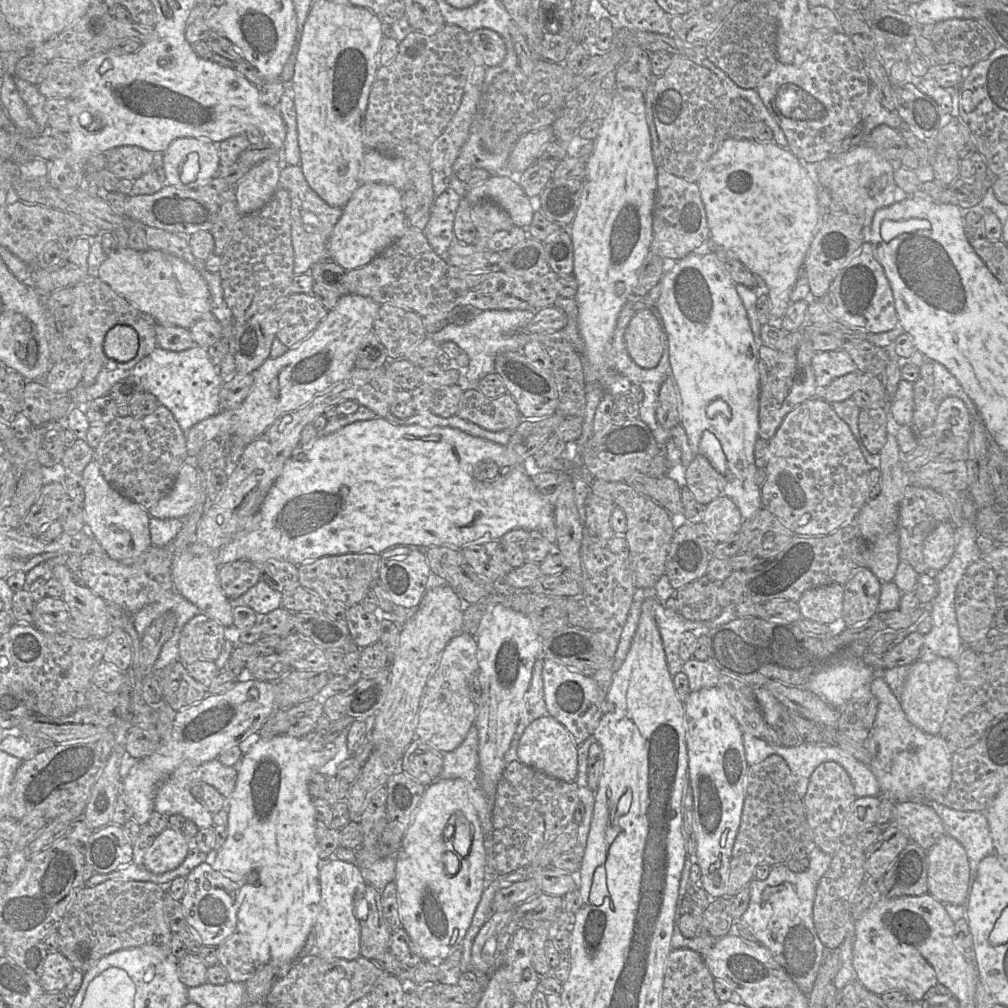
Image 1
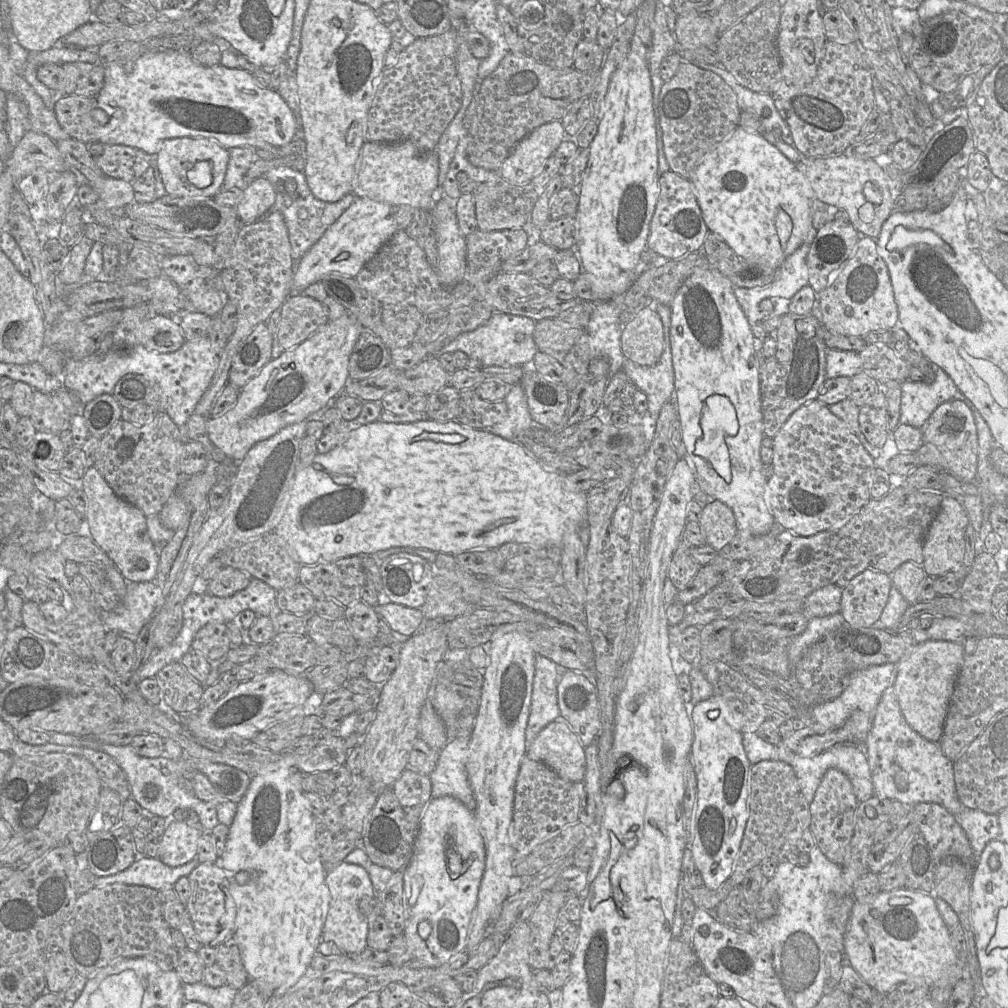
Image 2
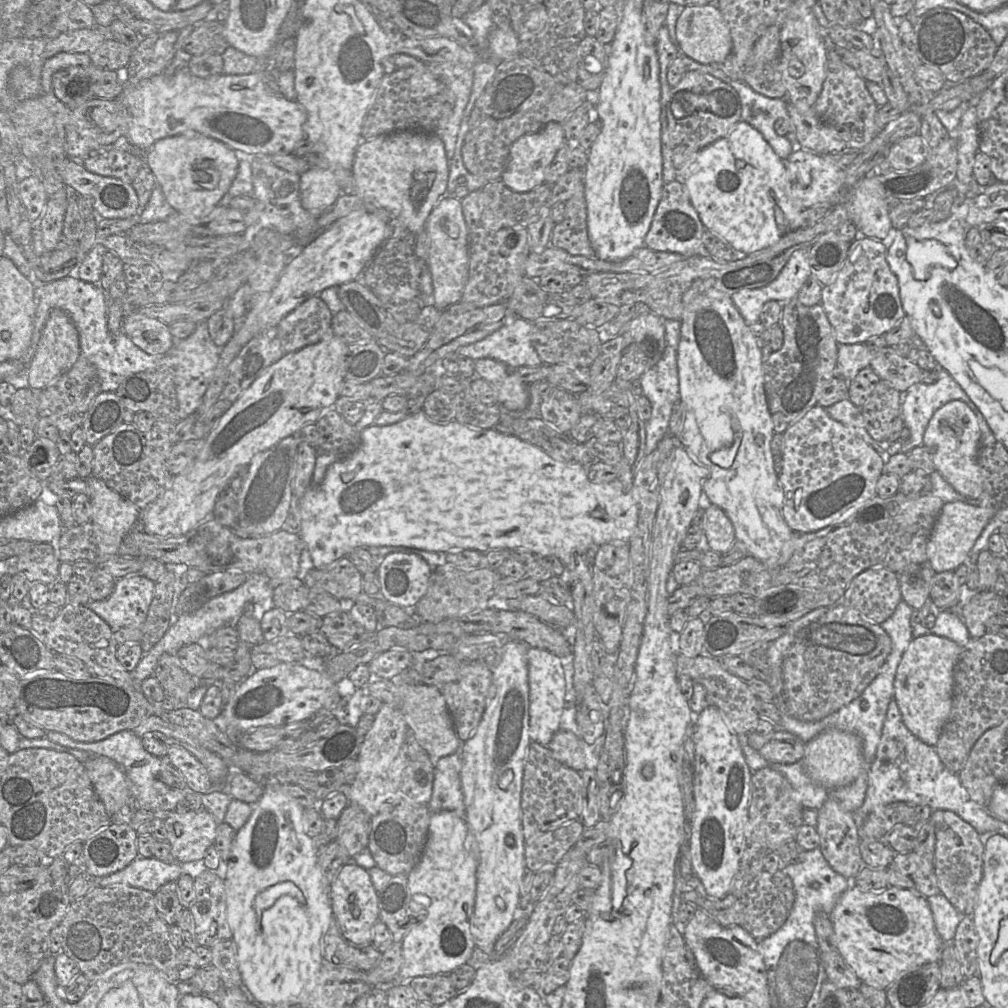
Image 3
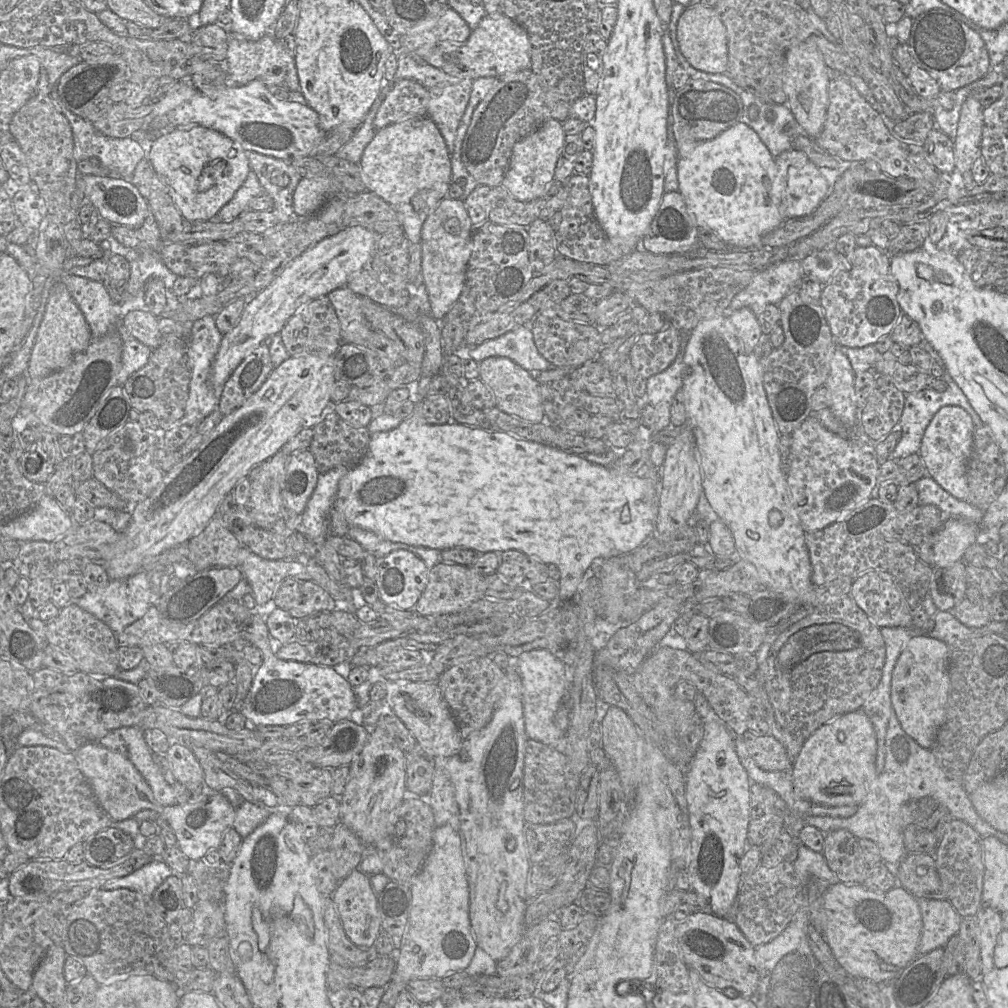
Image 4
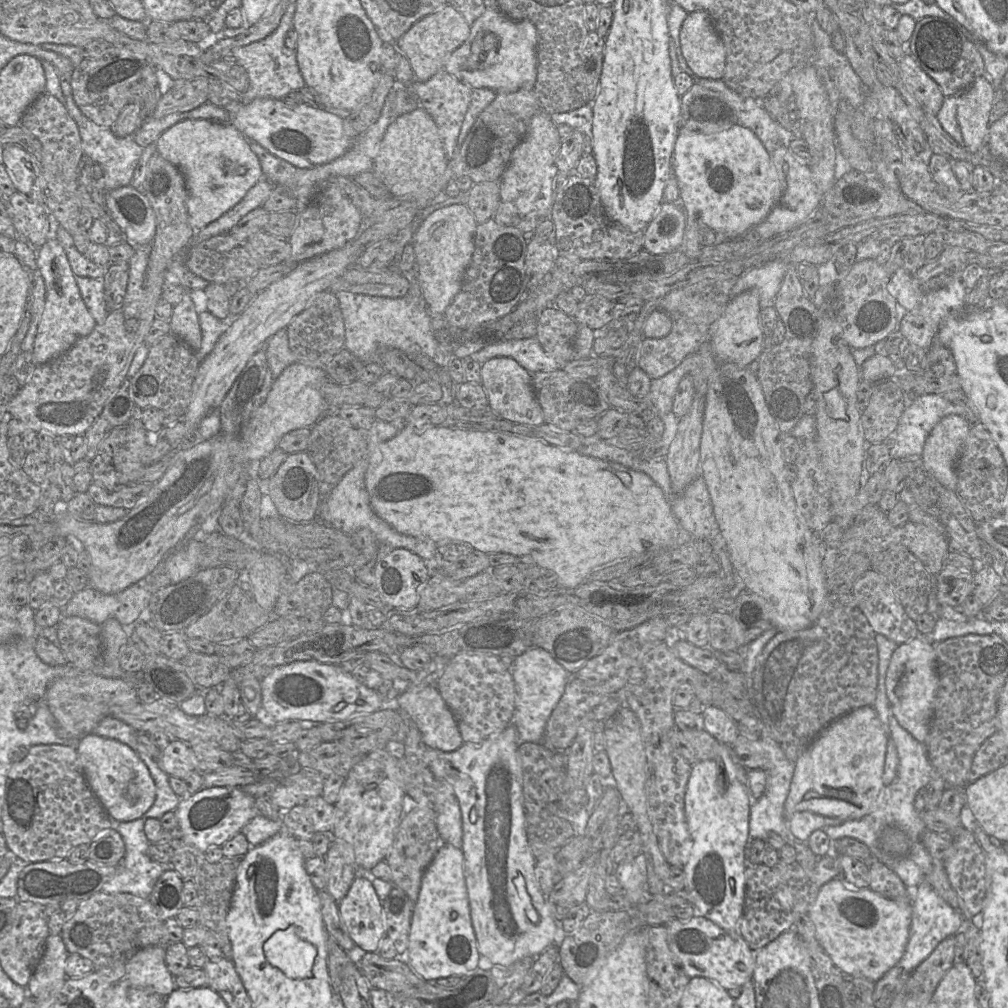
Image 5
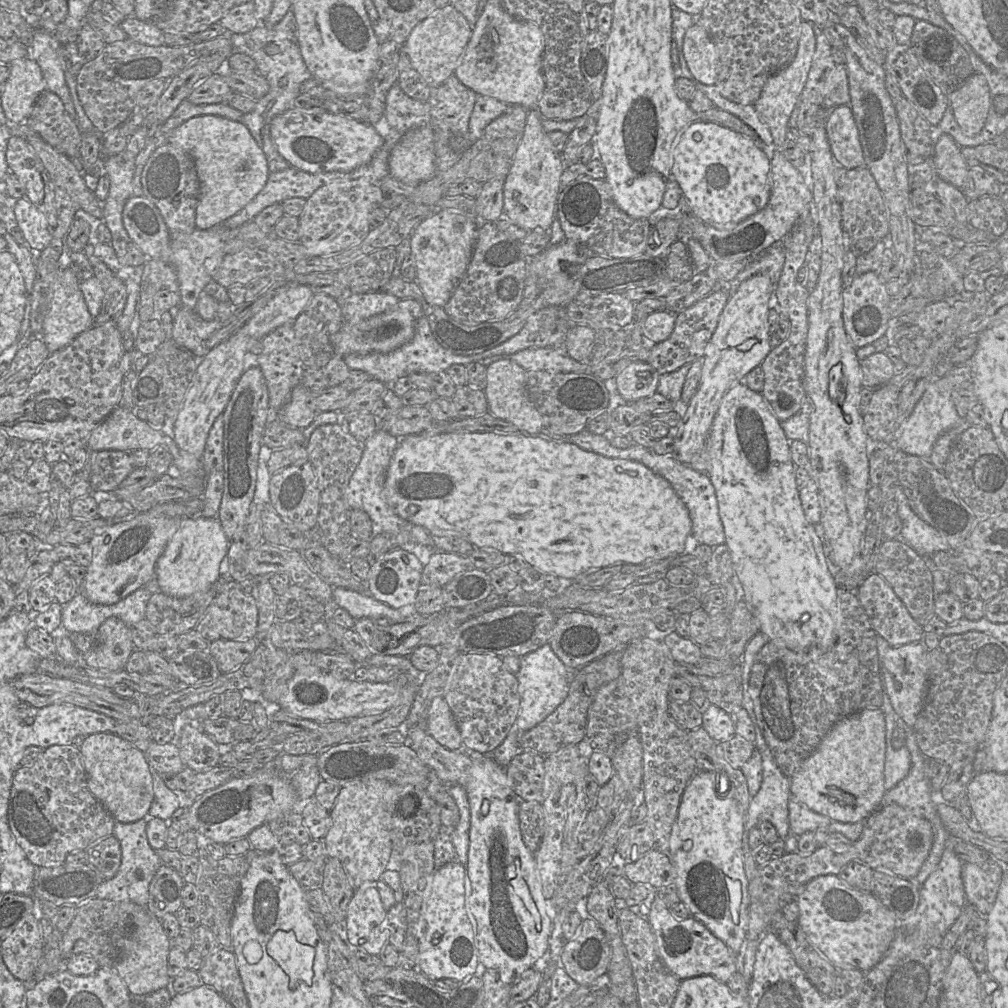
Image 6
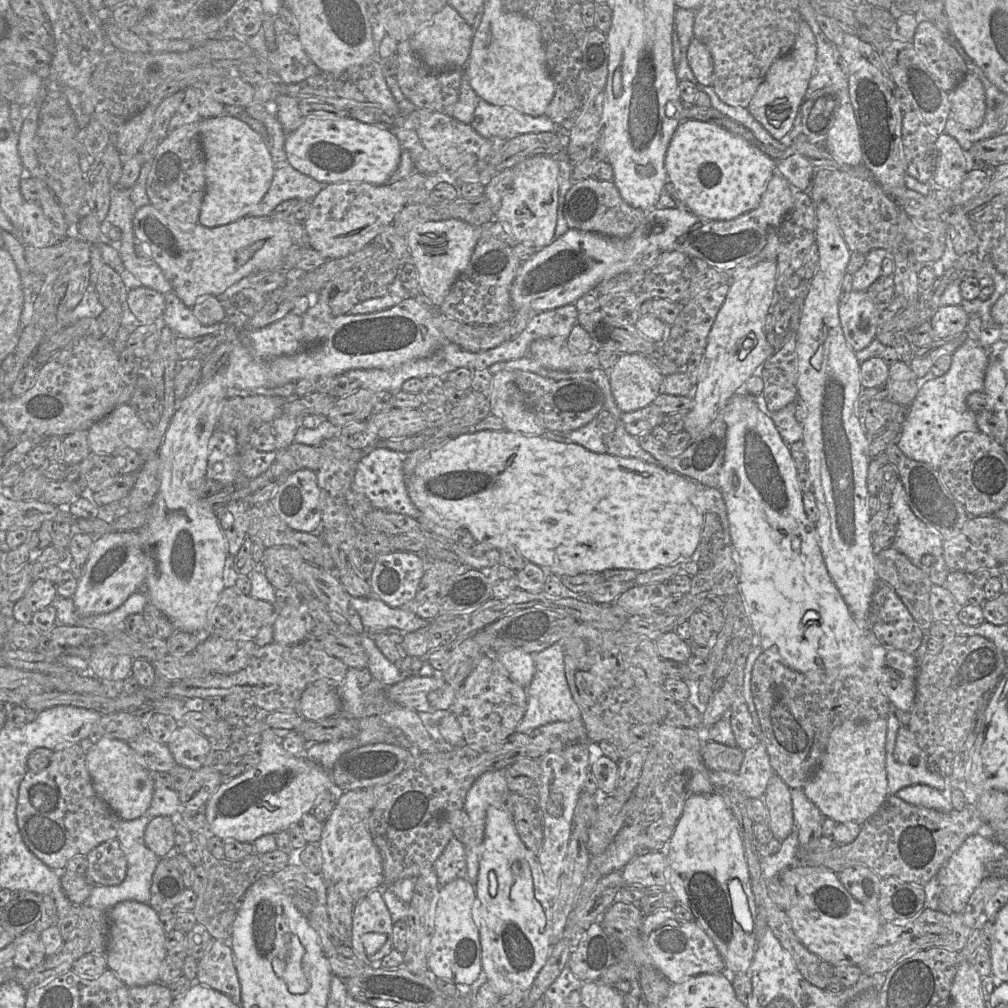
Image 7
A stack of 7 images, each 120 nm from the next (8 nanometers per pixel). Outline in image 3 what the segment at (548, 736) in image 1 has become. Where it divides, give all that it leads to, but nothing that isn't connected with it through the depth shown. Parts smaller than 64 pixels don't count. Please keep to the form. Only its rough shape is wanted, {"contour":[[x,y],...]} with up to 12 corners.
{"contour":[[558,730],[547,748],[579,773],[586,769],[581,739]]}

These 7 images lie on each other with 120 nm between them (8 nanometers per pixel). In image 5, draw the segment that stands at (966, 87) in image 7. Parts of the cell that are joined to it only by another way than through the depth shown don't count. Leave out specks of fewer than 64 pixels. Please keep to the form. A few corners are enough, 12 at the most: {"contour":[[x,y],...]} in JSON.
{"contour":[[984,77],[958,96],[963,145],[986,146],[994,89]]}

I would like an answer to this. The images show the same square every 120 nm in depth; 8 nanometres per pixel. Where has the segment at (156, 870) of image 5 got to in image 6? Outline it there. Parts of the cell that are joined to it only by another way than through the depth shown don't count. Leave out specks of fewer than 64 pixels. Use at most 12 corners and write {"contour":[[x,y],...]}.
{"contour":[[146,814],[115,821],[121,846],[117,874],[96,897],[147,906],[150,883],[162,865],[149,845]]}

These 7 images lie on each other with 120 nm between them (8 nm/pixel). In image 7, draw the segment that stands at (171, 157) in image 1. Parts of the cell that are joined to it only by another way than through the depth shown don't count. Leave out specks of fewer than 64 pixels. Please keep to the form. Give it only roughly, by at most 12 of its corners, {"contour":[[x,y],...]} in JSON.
{"contour":[[232,116],[200,121],[198,223],[248,216],[273,180],[267,143]]}

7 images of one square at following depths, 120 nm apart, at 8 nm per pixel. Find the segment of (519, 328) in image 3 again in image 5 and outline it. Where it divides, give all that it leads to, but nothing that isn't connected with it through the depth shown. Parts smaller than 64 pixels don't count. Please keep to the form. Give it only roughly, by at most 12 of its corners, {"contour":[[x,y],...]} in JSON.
{"contour":[[536,337],[501,340],[472,354],[511,357],[529,373],[563,369]]}

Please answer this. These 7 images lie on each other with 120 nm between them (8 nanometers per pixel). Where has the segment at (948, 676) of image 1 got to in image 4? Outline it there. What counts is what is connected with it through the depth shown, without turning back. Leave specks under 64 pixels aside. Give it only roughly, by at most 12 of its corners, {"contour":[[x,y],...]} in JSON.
{"contour":[[915,633],[892,672],[903,730],[930,749],[945,720],[949,645]]}

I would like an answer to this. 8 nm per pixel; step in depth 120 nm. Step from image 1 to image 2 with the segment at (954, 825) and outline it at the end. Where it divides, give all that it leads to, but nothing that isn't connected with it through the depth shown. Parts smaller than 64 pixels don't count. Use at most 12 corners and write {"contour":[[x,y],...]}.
{"contour":[[963,809],[955,819],[977,863],[1000,840],[998,814]]}

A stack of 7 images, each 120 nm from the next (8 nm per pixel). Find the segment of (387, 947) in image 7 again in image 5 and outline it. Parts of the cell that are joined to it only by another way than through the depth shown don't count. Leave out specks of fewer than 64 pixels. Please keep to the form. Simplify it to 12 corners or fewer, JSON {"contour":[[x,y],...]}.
{"contour":[[356,876],[338,902],[359,952],[376,952],[385,917],[372,882]]}

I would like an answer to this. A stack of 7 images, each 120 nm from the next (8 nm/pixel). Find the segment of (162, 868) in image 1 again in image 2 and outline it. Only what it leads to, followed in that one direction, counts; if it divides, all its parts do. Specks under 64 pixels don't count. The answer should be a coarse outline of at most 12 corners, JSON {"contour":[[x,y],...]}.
{"contour":[[172,820],[158,859],[170,867],[197,855],[202,828]]}

